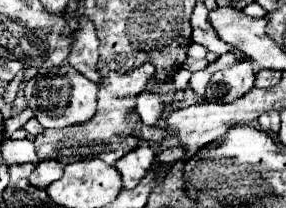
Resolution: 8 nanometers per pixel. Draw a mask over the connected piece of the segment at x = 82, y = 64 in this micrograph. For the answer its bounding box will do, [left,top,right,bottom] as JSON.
[69,16,101,84]

